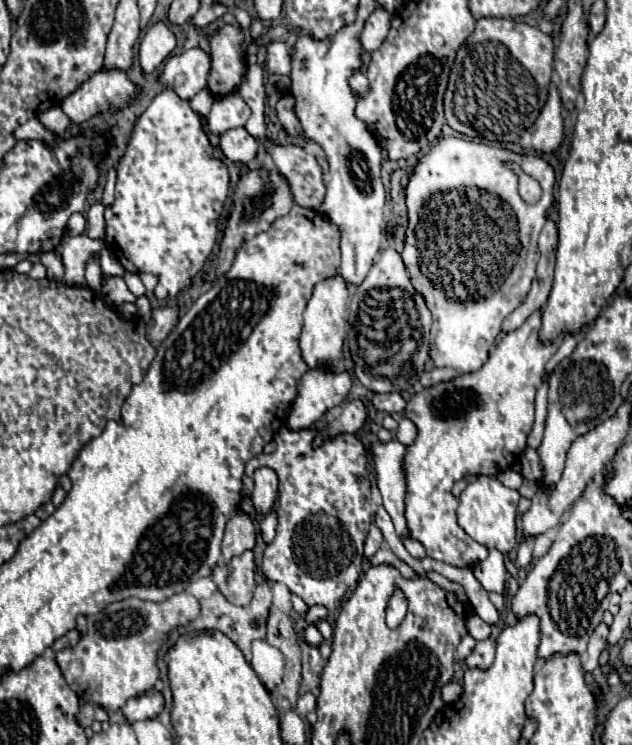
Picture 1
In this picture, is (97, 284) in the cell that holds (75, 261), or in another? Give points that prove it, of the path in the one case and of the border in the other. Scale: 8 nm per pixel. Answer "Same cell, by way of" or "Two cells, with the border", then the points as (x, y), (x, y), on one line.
Two cells, with the border (86, 285), (86, 265), (88, 264), (88, 261), (90, 261), (91, 258), (95, 257)

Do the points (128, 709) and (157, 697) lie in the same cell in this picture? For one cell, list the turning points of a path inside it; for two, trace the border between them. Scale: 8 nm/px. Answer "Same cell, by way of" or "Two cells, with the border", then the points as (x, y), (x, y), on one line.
Same cell, by way of (151, 707)

